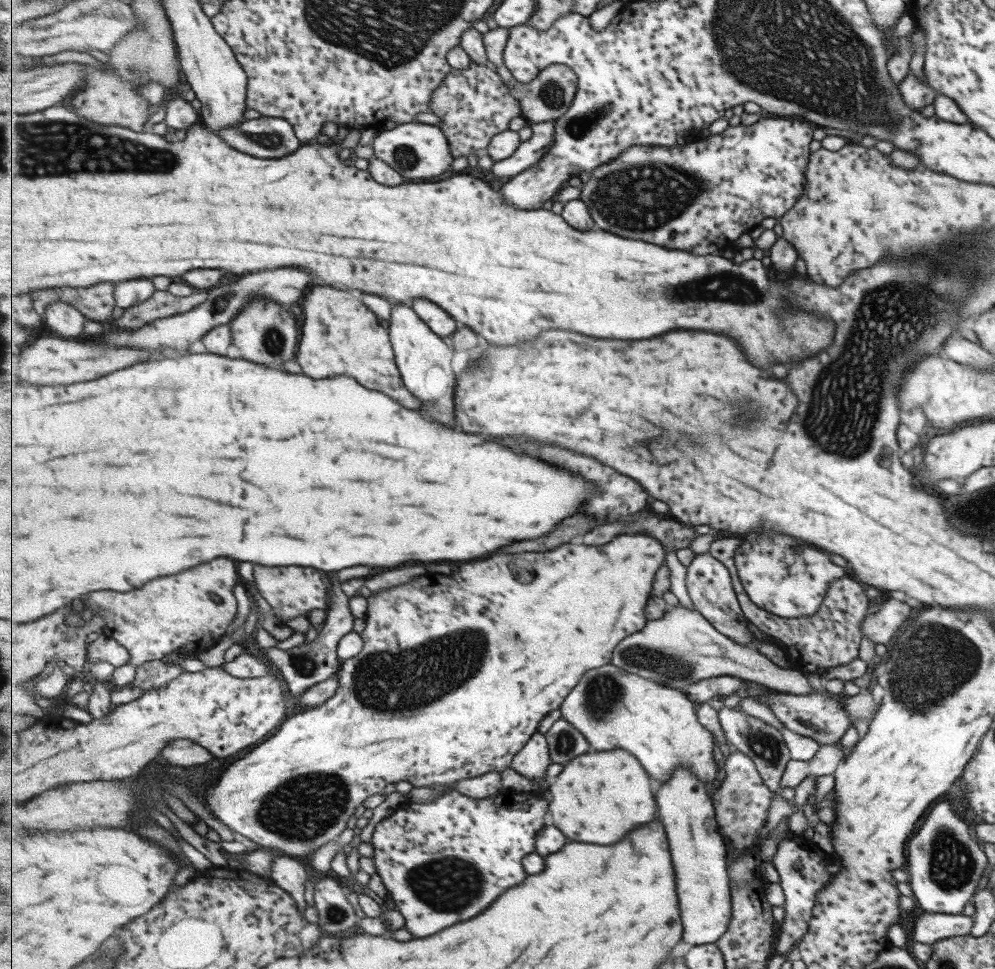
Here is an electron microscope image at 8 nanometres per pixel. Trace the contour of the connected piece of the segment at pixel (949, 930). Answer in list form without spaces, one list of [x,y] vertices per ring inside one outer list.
[[[921,911],[915,918],[911,940],[932,945],[938,940],[967,935],[973,926],[973,919],[962,914],[929,914]]]

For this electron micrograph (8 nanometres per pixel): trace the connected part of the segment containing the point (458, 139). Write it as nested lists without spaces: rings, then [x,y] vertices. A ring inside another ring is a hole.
[[[472,60],[469,68],[453,69],[435,95],[431,111],[442,119],[440,127],[448,135],[455,158],[487,153],[492,138],[505,132],[515,118],[524,114],[494,64],[482,65]]]

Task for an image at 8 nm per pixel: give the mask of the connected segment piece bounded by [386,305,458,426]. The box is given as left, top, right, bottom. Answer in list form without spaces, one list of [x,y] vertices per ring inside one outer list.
[[[393,306],[386,325],[404,384],[422,402],[419,412],[429,414],[429,418],[435,418],[437,422],[445,422],[445,426],[455,426],[458,377],[451,364],[454,350],[443,342],[443,337],[437,335],[412,307]]]

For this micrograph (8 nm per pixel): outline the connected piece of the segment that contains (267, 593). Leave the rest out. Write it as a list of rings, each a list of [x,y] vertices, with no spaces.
[[[255,566],[255,578],[260,595],[272,607],[274,614],[282,620],[307,617],[307,612],[325,606],[325,586],[321,580],[321,572],[315,568],[303,566]]]

